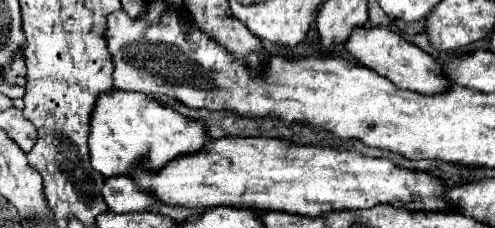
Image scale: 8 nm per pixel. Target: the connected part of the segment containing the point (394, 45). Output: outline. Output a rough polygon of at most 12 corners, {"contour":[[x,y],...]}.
{"contour":[[358,26],[344,48],[398,88],[434,94],[440,64],[388,26]]}

